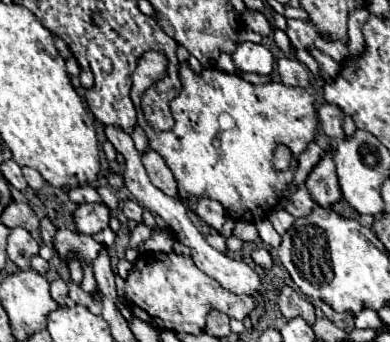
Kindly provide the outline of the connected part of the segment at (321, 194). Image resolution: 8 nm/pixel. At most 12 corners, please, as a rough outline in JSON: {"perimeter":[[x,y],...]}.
{"perimeter":[[328,149],[310,171],[312,199],[330,207],[342,197],[334,175],[334,151]]}

